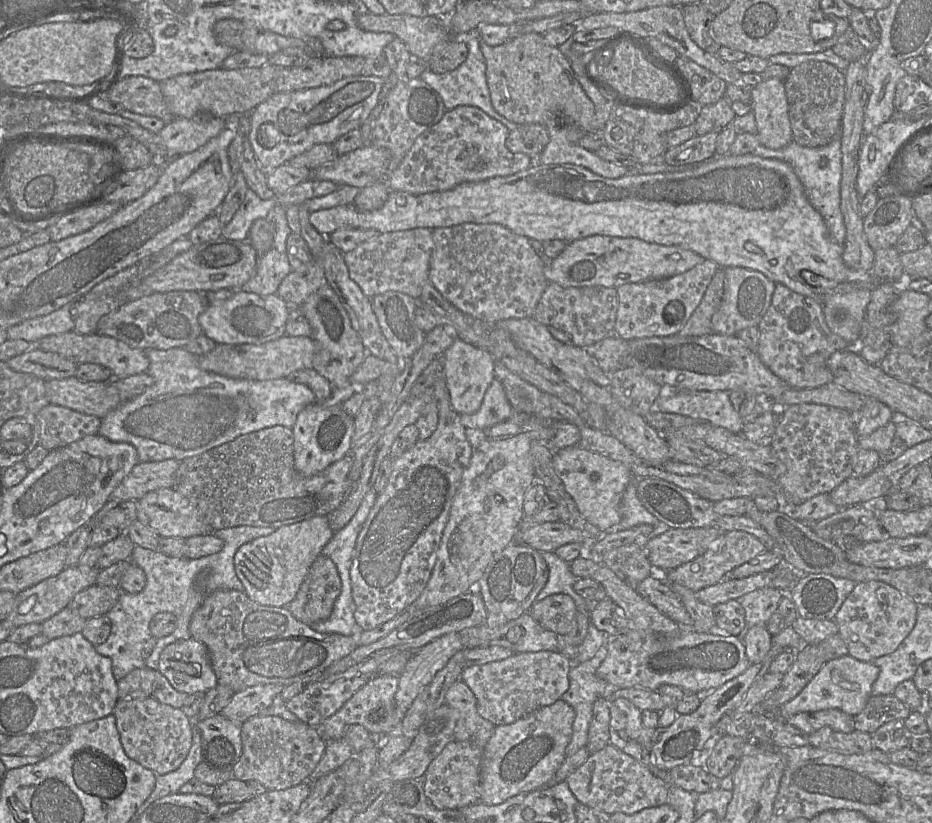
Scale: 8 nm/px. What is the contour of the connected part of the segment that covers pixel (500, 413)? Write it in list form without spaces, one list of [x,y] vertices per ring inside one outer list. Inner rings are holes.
[[[494,379],[489,385],[479,410],[473,414],[460,414],[460,421],[466,428],[486,431],[501,422],[512,412],[507,399],[503,398],[503,386]]]

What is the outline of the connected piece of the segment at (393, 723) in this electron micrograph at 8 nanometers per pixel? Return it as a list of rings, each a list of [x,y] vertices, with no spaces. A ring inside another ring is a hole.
[[[372,675],[372,677],[331,717],[317,729],[325,740],[344,738],[346,729],[352,724],[363,726],[376,738],[383,737],[399,727],[395,695],[399,686],[398,676]]]

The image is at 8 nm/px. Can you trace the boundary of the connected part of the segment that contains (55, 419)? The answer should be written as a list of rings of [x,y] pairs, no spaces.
[[[48,404],[36,414],[39,444],[53,451],[99,433],[101,419],[70,408]]]

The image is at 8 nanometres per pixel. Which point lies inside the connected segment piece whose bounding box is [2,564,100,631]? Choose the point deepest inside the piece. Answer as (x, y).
(36, 604)

